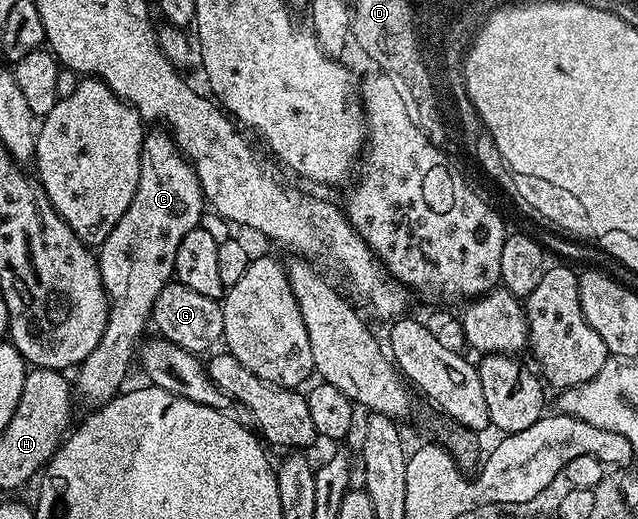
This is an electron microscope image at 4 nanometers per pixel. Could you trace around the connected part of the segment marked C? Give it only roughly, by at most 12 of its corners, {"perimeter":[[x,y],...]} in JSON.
{"perimeter":[[166,129],[143,134],[128,213],[96,258],[110,298],[72,391],[102,407],[204,214]]}

